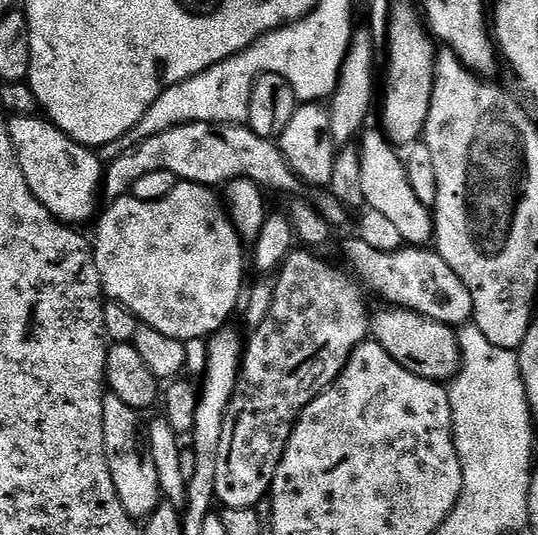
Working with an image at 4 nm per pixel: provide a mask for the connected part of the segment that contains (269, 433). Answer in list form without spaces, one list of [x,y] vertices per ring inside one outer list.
[[[294,251],[291,253],[284,264],[278,270],[278,276],[275,278],[276,290],[272,293],[272,306],[268,309],[268,318],[260,325],[260,330],[253,335],[252,341],[247,342],[244,350],[244,359],[242,362],[242,372],[240,375],[240,384],[238,391],[234,395],[234,399],[228,408],[228,414],[224,417],[224,430],[222,431],[222,447],[220,448],[220,462],[218,463],[218,471],[216,472],[216,501],[223,506],[224,509],[256,509],[259,501],[269,496],[272,488],[272,480],[278,471],[278,463],[282,463],[282,455],[286,451],[286,443],[292,434],[292,426],[302,415],[302,411],[308,406],[319,393],[324,393],[331,385],[340,378],[340,372],[346,367],[346,363],[352,358],[353,351],[364,341],[370,337],[370,308],[364,302],[365,294],[362,292],[359,284],[353,289],[328,289],[328,281],[332,281],[332,277],[328,277],[329,262],[324,262],[320,255],[312,251]]]

